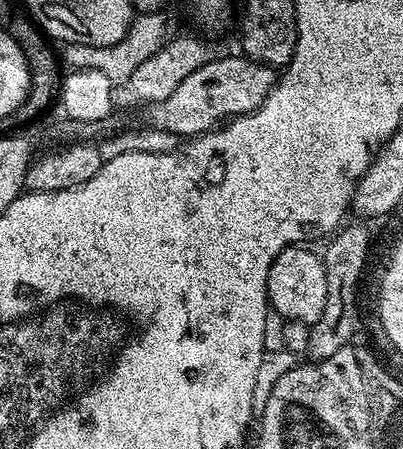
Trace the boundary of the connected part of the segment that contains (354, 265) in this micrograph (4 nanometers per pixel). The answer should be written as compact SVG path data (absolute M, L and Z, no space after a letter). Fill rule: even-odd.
M349 224L340 227L326 241L327 249L321 252L329 294L325 298L325 310L321 310L321 318L317 318L317 322L311 325L306 355L312 361L324 360L337 354L337 350L348 347L355 336L355 327L359 324L359 304L355 301L355 295L359 292L359 279L367 264L367 247L371 244L371 236L361 225Z

